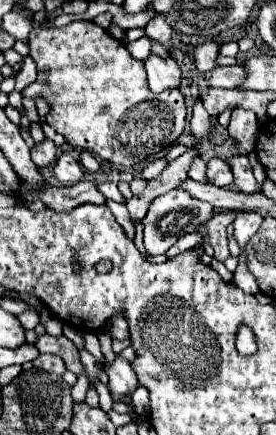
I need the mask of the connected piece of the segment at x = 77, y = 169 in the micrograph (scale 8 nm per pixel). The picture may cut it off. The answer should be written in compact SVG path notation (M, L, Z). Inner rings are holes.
M64 152L56 158L52 166L52 174L60 184L76 184L84 176L84 168L78 164L78 160L72 154Z

